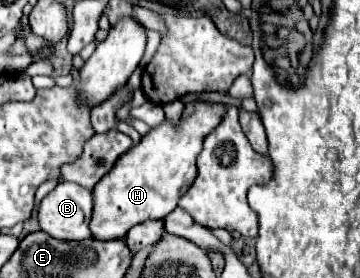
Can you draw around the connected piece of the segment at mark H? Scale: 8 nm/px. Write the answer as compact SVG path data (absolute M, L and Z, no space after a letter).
M220 103L186 105L178 127L164 121L162 125L150 129L150 133L142 137L140 145L134 145L130 151L126 151L116 161L112 171L108 171L108 175L104 175L104 179L92 189L92 237L98 241L122 239L130 227L148 219L164 219L170 211L174 211L180 195L196 179L194 161L202 151L202 141L208 131L220 123L222 115L224 107Z

